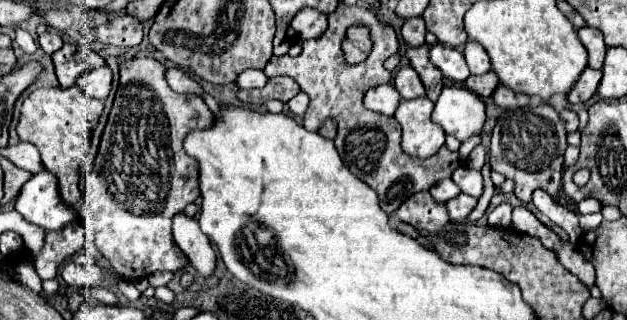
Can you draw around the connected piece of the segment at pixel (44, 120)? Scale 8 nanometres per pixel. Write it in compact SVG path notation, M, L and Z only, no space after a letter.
M78 86L72 88L40 88L34 90L22 104L20 122L16 126L18 138L38 148L42 166L58 178L60 198L66 204L76 204L82 196L78 190L78 166L90 148L92 128L102 114L104 102L86 98Z

